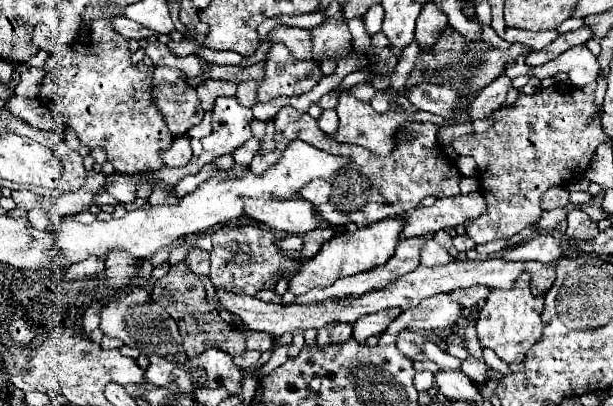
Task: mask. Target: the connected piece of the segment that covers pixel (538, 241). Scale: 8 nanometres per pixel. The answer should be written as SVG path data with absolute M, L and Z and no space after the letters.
M537 235L509 251L503 253L505 261L541 261L553 263L559 261L563 255L563 245L553 235Z

